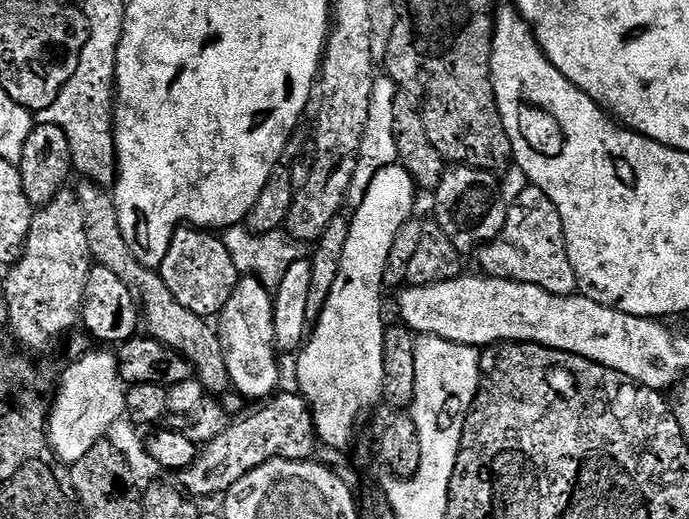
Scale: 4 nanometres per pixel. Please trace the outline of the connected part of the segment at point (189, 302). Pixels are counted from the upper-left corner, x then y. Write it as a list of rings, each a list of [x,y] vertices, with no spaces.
[[[195,226],[176,229],[172,248],[158,269],[166,286],[182,306],[205,318],[219,317],[242,281],[242,274],[235,268],[234,258],[219,235]]]

